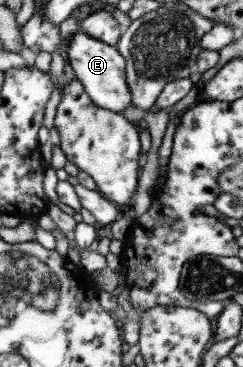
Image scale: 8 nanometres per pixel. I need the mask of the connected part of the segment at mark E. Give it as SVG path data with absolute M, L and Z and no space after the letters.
M83 33L71 36L66 46L66 58L73 70L75 79L83 86L84 92L96 107L121 114L132 105L130 91L124 76L124 57L115 47L103 44Z

